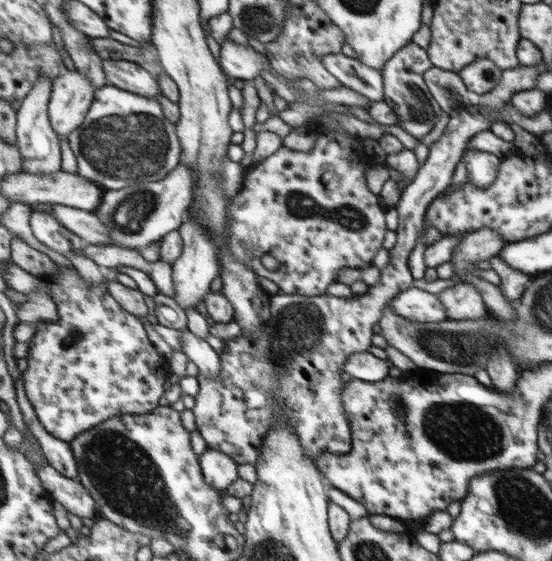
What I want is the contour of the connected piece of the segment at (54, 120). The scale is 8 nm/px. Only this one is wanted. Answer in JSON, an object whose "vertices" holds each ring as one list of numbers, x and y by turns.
{"vertices":[[76,68,73,71,64,70,54,80,48,110,52,126,60,137,69,142,70,135,84,125,96,91,87,74]]}

